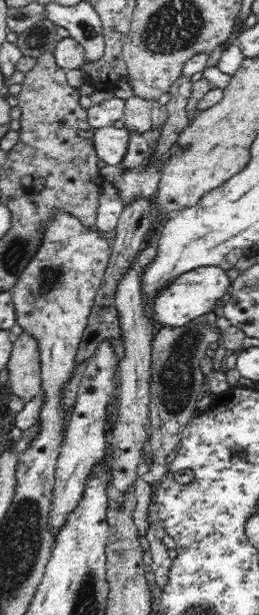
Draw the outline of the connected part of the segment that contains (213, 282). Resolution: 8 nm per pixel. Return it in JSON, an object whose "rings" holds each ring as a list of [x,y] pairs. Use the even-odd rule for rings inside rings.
{"rings":[[[215,265],[203,266],[183,273],[154,299],[149,311],[151,320],[155,324],[159,322],[171,327],[185,325],[199,315],[205,315],[205,313],[216,310],[218,303],[224,301],[229,295],[231,285],[232,281],[227,276],[227,270]]]}

